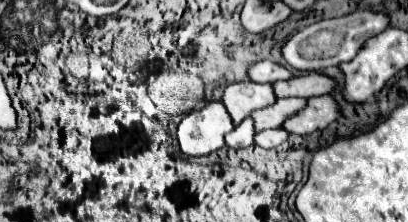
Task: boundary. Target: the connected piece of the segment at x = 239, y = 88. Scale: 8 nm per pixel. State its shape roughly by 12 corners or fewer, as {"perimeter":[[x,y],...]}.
{"perimeter":[[231,83],[221,101],[239,125],[277,101],[271,83]]}

